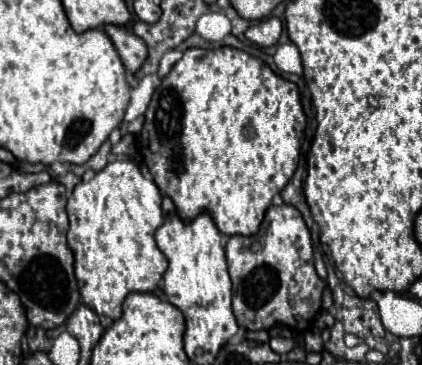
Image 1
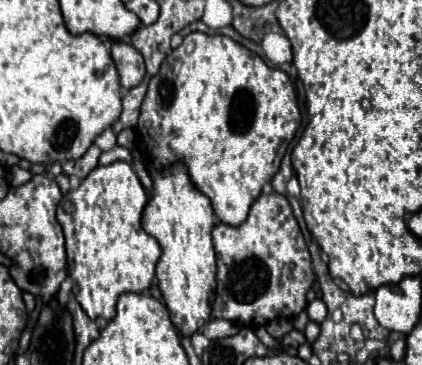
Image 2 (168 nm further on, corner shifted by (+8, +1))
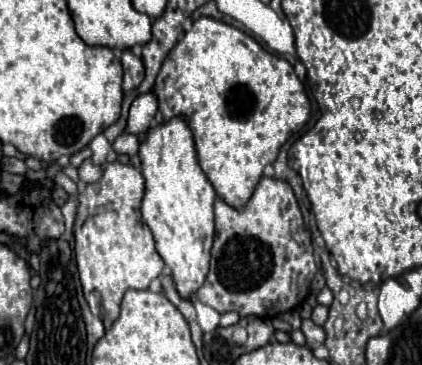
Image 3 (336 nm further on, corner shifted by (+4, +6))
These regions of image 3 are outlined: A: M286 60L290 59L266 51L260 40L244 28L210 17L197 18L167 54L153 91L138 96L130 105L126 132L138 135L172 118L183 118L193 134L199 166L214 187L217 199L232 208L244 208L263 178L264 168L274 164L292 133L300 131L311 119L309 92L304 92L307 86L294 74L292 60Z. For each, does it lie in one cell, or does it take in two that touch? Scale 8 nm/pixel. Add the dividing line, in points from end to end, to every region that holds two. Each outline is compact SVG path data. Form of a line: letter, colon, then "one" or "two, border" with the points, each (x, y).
A: two, border (153, 91), (152, 93), (157, 103), (152, 120), (154, 124)

